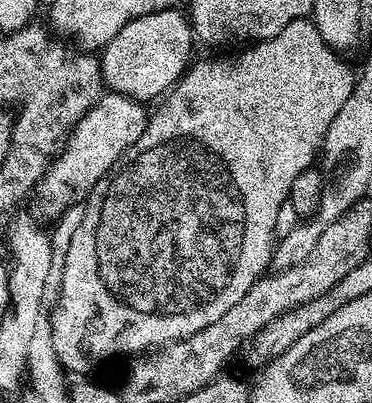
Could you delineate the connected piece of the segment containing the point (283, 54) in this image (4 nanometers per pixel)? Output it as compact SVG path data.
M311 18L290 21L276 37L259 40L247 46L239 56L218 57L193 62L186 74L170 88L168 94L157 104L155 111L146 120L144 133L140 133L140 141L133 143L125 153L108 169L108 173L93 189L90 190L84 206L81 208L82 220L74 227L70 235L70 243L65 244L66 260L62 270L62 288L58 294L58 302L49 312L48 318L52 329L52 339L56 345L58 359L67 372L89 376L105 359L113 355L122 355L125 351L146 353L151 349L165 347L181 339L192 337L192 333L200 333L200 329L208 329L212 321L224 317L256 280L262 278L271 266L273 249L276 245L274 226L280 207L290 198L290 186L300 173L315 166L314 158L322 151L322 142L328 133L328 125L340 113L344 101L352 93L356 82L355 68L340 60L337 52L320 36Z

